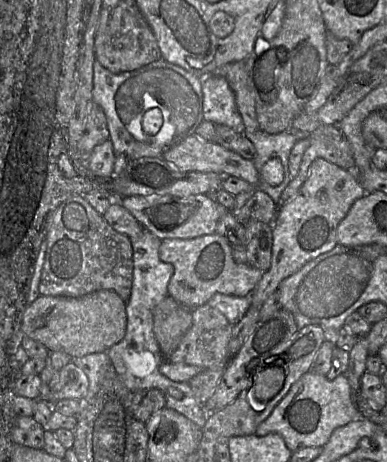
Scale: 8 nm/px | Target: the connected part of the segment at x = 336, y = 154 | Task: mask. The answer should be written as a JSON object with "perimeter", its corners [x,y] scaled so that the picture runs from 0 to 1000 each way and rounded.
{"perimeter":[[[827,268],[793,294],[801,314],[783,331],[767,377],[736,405],[718,437],[718,448],[767,418],[796,381],[801,355],[817,342],[835,342],[886,366],[917,368],[904,314],[873,271]]]}

